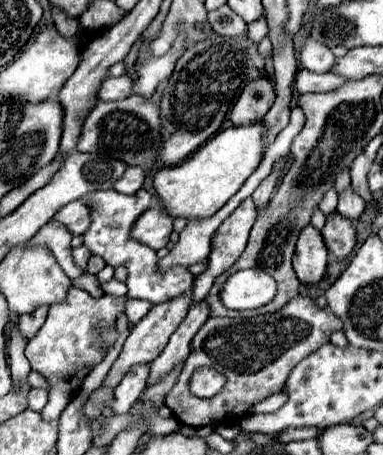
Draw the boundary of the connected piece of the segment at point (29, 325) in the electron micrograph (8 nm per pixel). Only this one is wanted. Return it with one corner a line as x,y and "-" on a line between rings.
41,305
41,307
37,307
33,313
27,313
27,315
21,315
21,317
19,317
19,329
21,329
21,333
23,333
27,339
33,339
33,335
41,329
41,325
45,323
47,311
49,311
49,307
47,307
47,305

